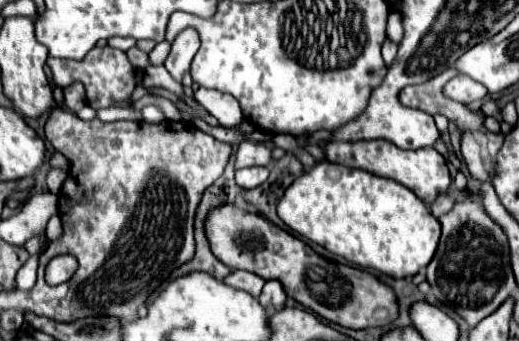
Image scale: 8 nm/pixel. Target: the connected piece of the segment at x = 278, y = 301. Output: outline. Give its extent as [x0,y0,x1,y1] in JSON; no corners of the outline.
[259,281,285,315]

